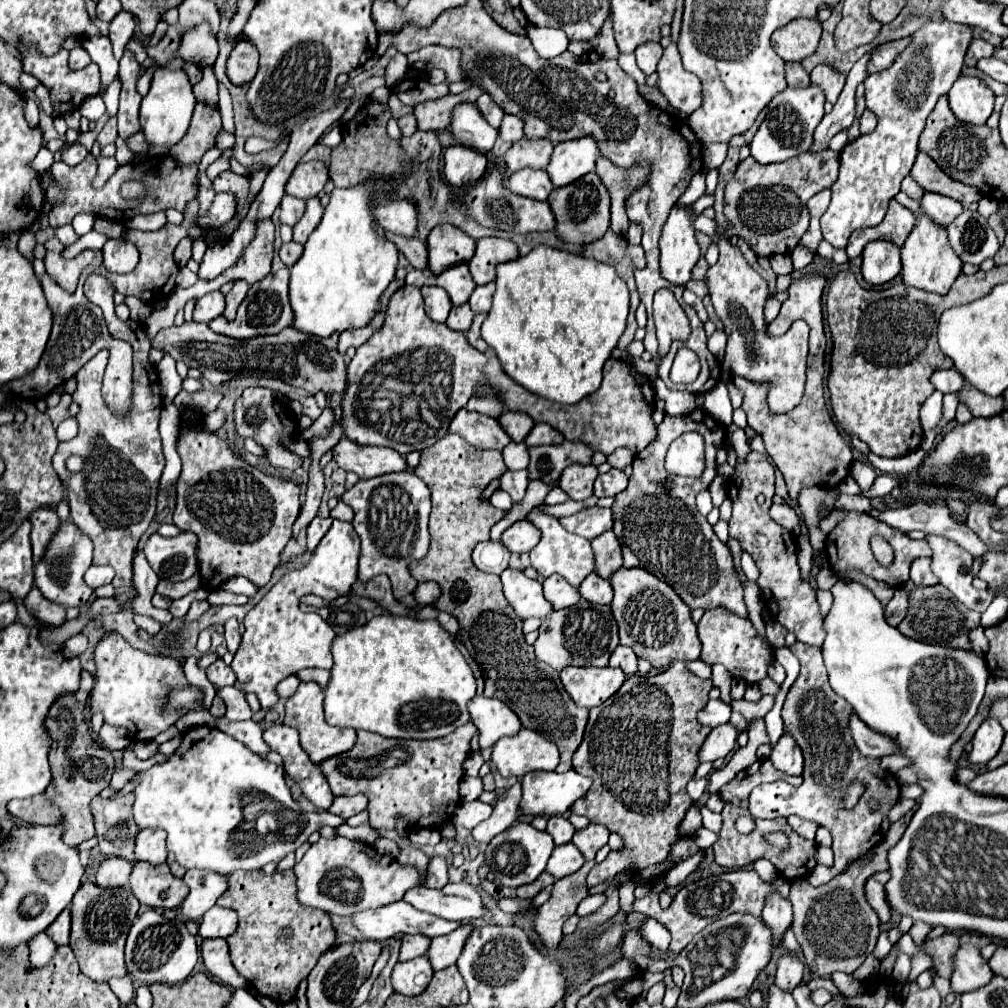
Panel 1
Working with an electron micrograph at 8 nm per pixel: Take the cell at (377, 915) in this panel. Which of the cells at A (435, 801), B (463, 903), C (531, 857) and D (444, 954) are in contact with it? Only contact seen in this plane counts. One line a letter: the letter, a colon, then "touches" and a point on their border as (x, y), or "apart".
A: apart
B: touches (429, 912)
C: apart
D: touches (448, 932)

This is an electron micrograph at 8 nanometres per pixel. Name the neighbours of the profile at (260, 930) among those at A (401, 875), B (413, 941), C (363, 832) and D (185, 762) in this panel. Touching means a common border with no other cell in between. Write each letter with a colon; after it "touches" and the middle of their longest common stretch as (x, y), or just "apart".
A: touches (302, 902)
B: apart
C: apart
D: touches (244, 870)

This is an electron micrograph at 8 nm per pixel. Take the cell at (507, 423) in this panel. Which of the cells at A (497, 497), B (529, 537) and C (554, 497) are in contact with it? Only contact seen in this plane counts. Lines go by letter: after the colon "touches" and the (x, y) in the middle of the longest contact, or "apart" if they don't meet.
A: apart
B: apart
C: apart

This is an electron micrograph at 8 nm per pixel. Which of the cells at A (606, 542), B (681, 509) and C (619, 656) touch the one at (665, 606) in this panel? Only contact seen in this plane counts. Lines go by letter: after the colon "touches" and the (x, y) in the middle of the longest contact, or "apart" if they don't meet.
A: touches (615, 572)
B: touches (661, 580)
C: touches (631, 648)

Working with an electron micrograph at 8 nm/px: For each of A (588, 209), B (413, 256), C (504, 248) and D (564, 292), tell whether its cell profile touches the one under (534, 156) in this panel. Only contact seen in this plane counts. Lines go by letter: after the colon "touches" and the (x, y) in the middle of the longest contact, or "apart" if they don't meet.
A: apart
B: apart
C: apart
D: apart

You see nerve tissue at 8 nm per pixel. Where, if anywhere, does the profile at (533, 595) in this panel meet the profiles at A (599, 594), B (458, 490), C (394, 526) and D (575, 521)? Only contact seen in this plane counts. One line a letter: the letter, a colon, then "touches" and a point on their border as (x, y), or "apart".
A: apart
B: touches (509, 602)
C: apart
D: apart

